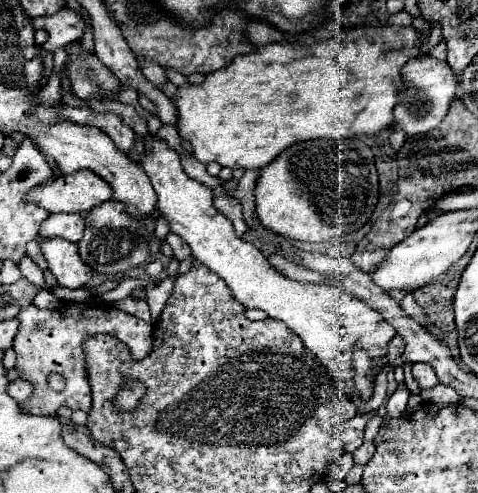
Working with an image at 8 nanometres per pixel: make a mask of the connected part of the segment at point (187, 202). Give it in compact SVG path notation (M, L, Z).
M144 137L144 141L148 153L140 161L140 165L150 177L152 187L158 195L158 213L168 219L170 231L180 235L190 245L194 259L220 275L232 289L234 299L244 307L262 309L268 313L268 317L284 321L302 339L306 349L310 349L328 369L334 381L334 389L342 399L352 401L358 395L352 365L352 353L356 349L362 349L368 353L368 357L372 357L368 377L374 387L378 373L386 365L388 343L396 335L396 329L386 323L378 311L370 309L366 303L358 301L352 293L346 293L346 289L336 283L312 285L288 279L268 261L268 257L262 255L258 247L236 237L232 223L222 217L222 213L218 213L212 205L214 191L184 173L180 155L174 149L170 149L164 141L152 137Z

